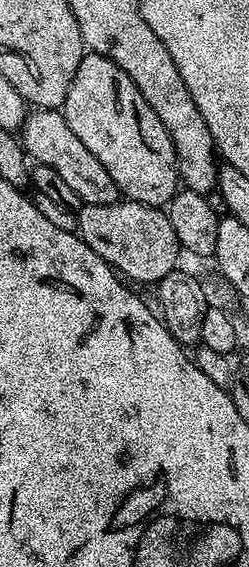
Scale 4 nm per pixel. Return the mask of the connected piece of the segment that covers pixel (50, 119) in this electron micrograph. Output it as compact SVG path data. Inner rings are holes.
M34 109L26 116L20 128L20 142L29 158L35 164L56 169L66 184L70 186L83 204L108 205L119 202L120 192L116 181L108 177L108 169L92 157L91 151L80 142L80 137L68 129L68 121L58 109ZM35 159L35 160L34 160Z

